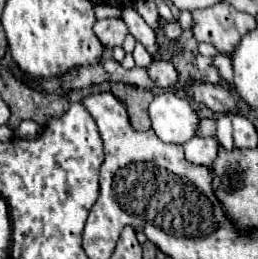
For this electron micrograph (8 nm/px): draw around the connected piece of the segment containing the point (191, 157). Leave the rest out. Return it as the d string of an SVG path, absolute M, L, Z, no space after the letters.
M192 137L186 145L184 145L184 153L186 159L198 165L210 165L214 163L214 159L218 157L218 139L216 137Z

